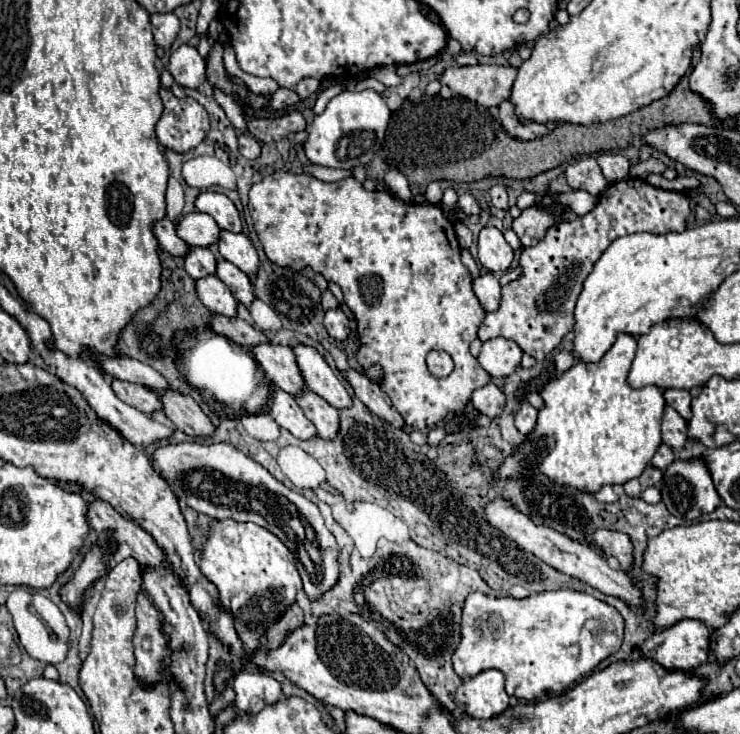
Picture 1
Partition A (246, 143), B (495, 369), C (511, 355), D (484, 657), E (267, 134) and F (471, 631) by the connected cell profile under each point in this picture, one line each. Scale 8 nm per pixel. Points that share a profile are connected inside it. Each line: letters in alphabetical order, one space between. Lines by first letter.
A
B C
D F
E

